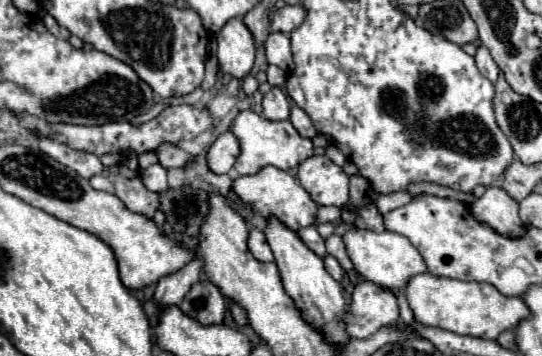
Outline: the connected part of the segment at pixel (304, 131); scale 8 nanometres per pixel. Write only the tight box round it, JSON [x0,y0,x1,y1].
[290,105,316,139]

